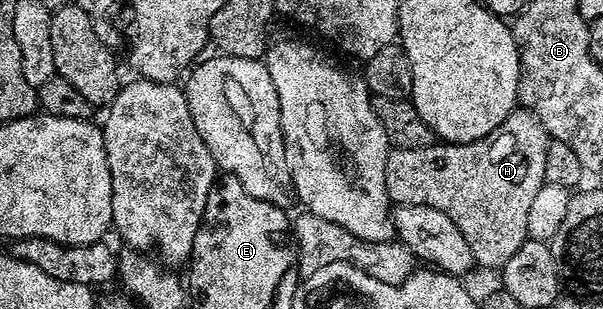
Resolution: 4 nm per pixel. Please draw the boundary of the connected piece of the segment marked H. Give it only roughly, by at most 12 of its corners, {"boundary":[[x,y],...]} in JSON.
{"boundary":[[547,131],[393,148],[389,202],[450,215],[476,265],[529,240]]}

